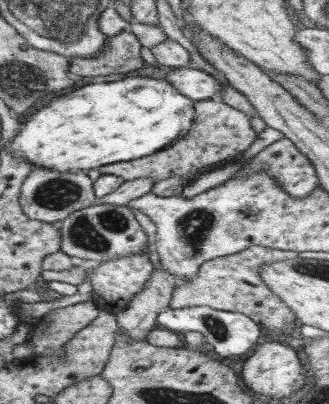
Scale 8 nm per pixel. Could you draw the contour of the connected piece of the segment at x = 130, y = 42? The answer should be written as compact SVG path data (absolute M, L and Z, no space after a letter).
M128 29L120 31L118 35L108 36L106 47L96 57L70 58L70 73L78 77L104 77L104 75L123 77L135 73L135 70L140 69L143 64L140 47L136 37Z

